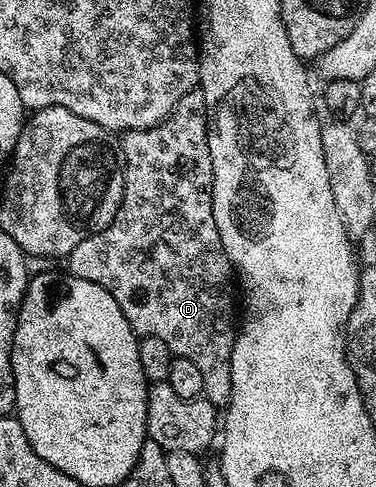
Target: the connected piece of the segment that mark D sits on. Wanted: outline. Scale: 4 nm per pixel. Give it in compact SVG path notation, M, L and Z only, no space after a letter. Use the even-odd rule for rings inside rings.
M199 89L187 93L183 97L183 101L175 107L170 115L151 129L124 132L121 148L125 154L125 196L121 202L121 209L111 221L111 225L107 225L107 229L87 237L87 241L79 241L79 245L75 245L75 249L67 257L68 274L79 277L83 281L95 281L95 285L107 289L107 293L111 293L111 297L115 297L115 301L119 301L119 309L123 309L131 329L138 337L146 335L159 337L159 341L165 342L172 349L176 358L193 362L199 369L199 373L203 373L204 398L208 399L218 409L228 408L229 399L232 397L231 353L239 330L239 307L237 311L236 305L233 304L233 287L235 291L233 264L229 262L225 247L219 237L219 229L215 225L213 166L211 165L211 149L209 148L209 110L207 109L205 94Z

